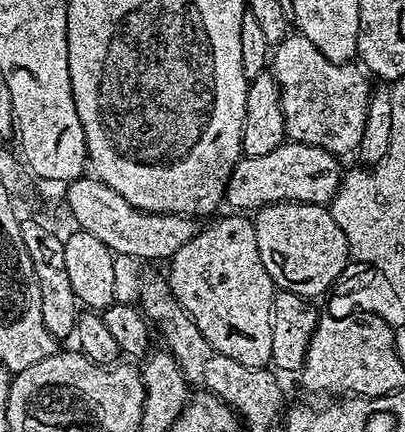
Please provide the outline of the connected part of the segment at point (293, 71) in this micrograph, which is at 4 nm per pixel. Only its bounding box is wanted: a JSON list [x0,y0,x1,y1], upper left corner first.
[272,32,372,156]

